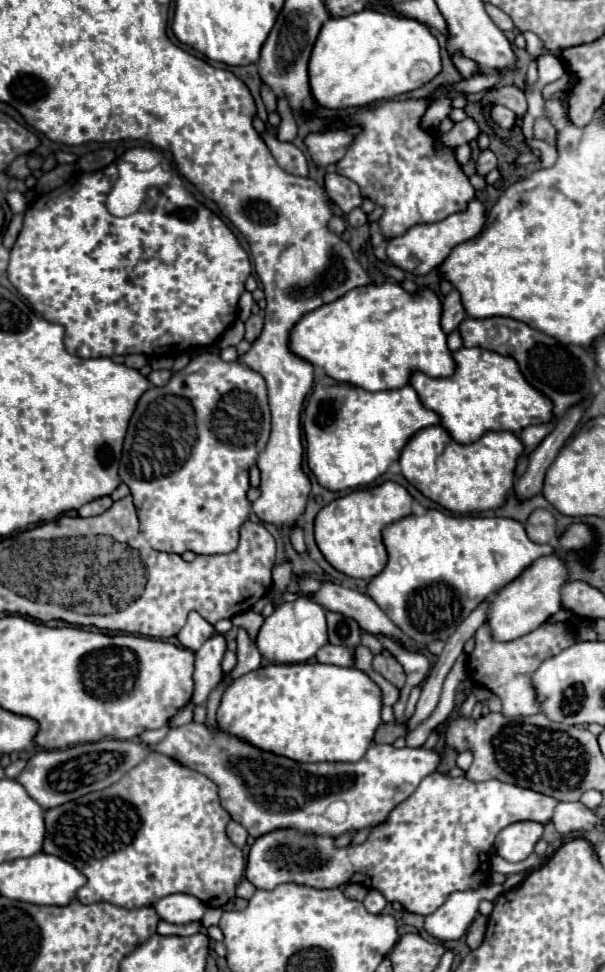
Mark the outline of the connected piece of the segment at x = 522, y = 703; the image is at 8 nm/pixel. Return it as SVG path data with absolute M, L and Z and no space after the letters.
M545 623L545 627L535 629L527 633L525 637L519 637L517 641L509 643L497 643L491 637L491 631L487 625L483 625L475 633L475 649L469 655L469 673L471 679L477 685L487 687L491 693L495 693L501 703L503 715L515 717L515 715L535 715L539 713L539 699L535 695L535 689L531 685L531 673L549 657L557 655L571 643L575 643L577 637L563 625L563 623Z

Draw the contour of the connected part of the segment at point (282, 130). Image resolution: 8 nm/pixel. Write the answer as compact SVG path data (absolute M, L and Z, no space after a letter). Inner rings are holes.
M279 99L277 105L279 105L279 117L281 117L281 125L277 129L277 139L279 141L293 141L297 137L297 123L293 119L289 103L285 99Z

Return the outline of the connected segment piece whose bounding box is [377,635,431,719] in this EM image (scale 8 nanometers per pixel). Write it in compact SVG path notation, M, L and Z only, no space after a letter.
M377 635L377 639L381 641L381 645L383 645L387 651L391 651L391 653L397 657L397 661L403 665L403 669L405 669L405 673L407 673L407 683L405 683L405 687L401 689L401 699L399 699L399 703L395 705L395 719L401 719L401 717L403 717L403 711L405 711L405 701L407 701L411 689L417 687L417 685L421 685L421 683L425 681L425 677L429 675L431 663L429 663L429 659L427 659L423 653L403 649L403 647L399 647L393 639L389 639L387 635Z

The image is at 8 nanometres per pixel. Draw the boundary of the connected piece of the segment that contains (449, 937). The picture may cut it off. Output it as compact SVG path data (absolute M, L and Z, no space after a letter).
M485 883L473 891L457 891L431 915L425 917L425 931L439 941L457 941L461 939L473 919L477 917L477 907L481 899L495 901L503 893L503 885Z

